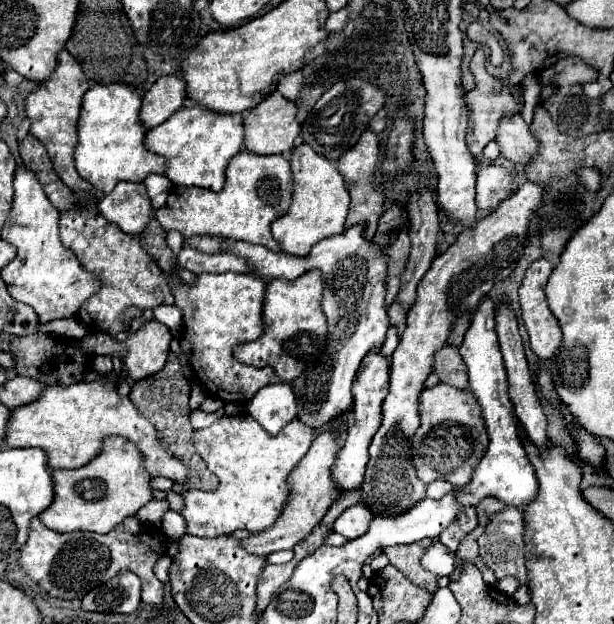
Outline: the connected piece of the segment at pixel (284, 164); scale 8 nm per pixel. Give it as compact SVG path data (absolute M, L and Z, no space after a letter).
M238 152L226 166L226 184L220 192L174 186L164 208L156 210L156 218L164 230L174 230L174 226L186 228L178 230L184 238L208 234L280 250L278 242L272 238L270 224L286 214L292 200L292 184L290 164L282 154L258 156L252 152Z

